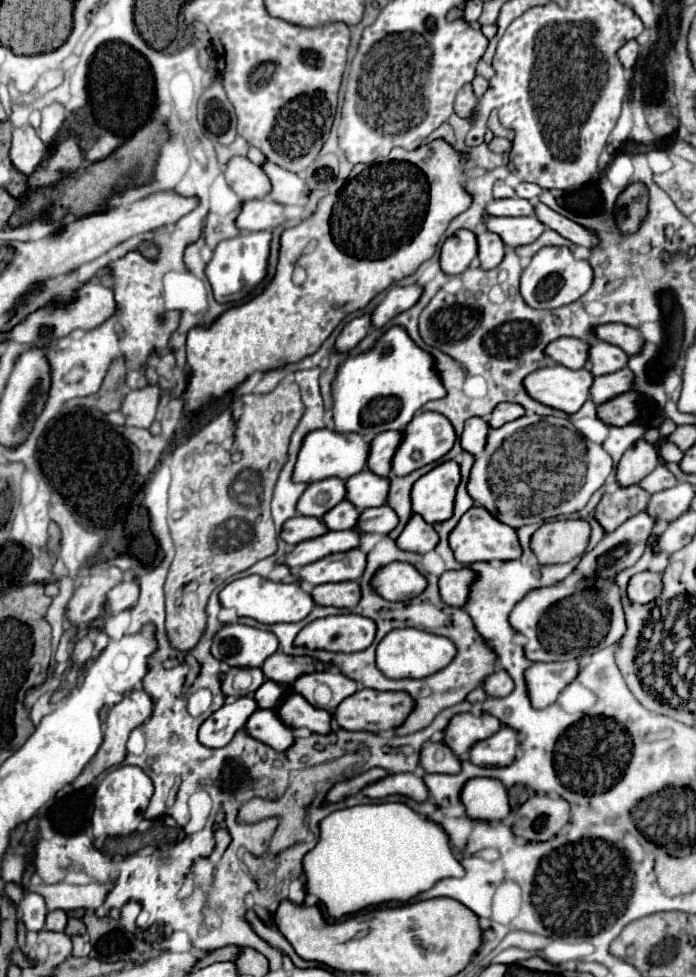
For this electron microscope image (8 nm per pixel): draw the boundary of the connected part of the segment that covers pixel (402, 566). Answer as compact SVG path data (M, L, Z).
M395 561L375 573L375 591L387 601L409 601L421 595L427 579L405 561Z

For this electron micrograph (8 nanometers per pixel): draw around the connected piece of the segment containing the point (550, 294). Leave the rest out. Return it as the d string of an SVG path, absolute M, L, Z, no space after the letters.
M543 247L521 275L521 295L533 309L555 309L577 301L593 283L593 267L587 259L575 259L569 247Z

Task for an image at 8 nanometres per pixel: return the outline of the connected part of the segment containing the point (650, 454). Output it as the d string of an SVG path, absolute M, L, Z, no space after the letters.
M639 439L633 447L629 447L623 459L617 465L617 481L621 485L635 485L647 473L651 473L659 465L659 451L657 445Z

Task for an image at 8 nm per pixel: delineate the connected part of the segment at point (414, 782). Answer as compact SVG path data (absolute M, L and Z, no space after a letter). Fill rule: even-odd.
M393 773L373 785L367 785L363 793L371 799L383 799L389 795L401 795L415 799L417 803L423 803L429 799L429 789L425 781L413 773Z

